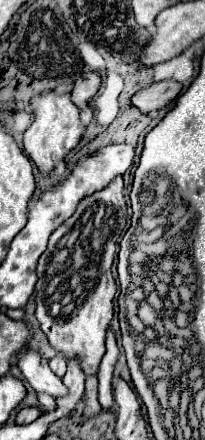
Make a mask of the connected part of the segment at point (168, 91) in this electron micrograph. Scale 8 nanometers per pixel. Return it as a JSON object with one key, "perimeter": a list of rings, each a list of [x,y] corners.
{"perimeter":[[[162,80],[162,82],[154,82],[148,88],[140,90],[138,94],[134,94],[132,104],[142,110],[144,114],[152,112],[152,110],[162,110],[166,108],[170,102],[174,102],[182,92],[182,84],[176,80]]]}

